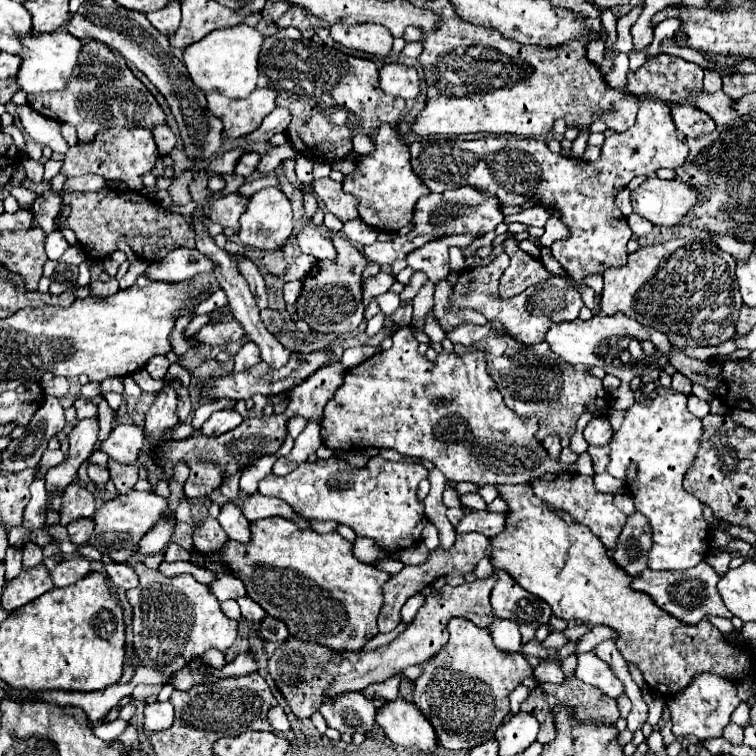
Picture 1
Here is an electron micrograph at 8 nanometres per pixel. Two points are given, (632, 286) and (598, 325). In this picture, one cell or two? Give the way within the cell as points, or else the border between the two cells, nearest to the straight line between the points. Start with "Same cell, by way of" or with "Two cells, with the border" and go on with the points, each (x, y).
Two cells, with the border (602, 313), (613, 316), (618, 312), (622, 312), (628, 318), (637, 320), (645, 327), (663, 332), (670, 339), (673, 347)

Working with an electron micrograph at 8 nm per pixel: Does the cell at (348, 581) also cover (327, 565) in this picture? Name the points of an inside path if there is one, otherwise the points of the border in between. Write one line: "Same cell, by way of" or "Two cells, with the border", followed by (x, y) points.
Same cell, by way of (340, 576)

